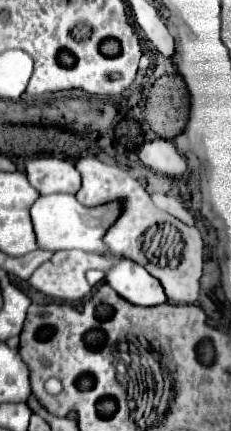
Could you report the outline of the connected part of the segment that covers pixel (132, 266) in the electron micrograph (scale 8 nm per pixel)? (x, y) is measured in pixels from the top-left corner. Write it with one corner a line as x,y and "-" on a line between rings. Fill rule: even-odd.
120,262
120,266
114,266
104,280
136,306
158,306
168,300
160,282
136,262

